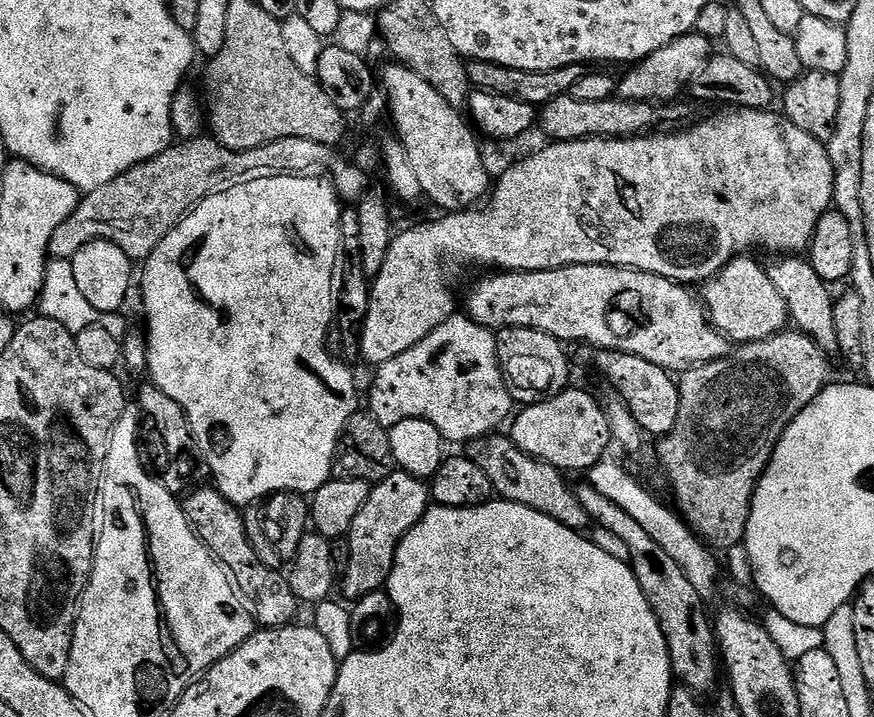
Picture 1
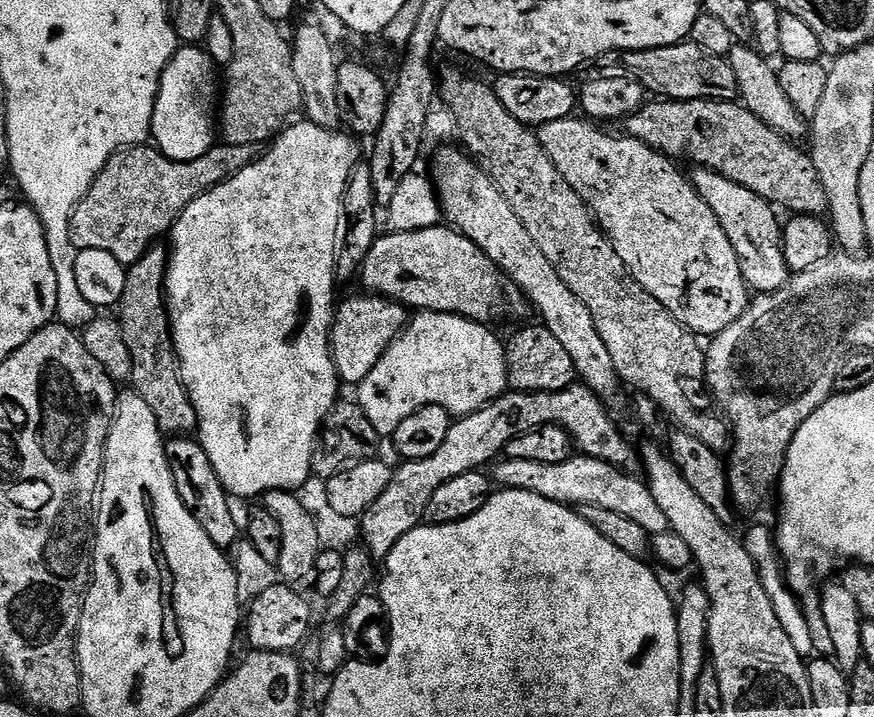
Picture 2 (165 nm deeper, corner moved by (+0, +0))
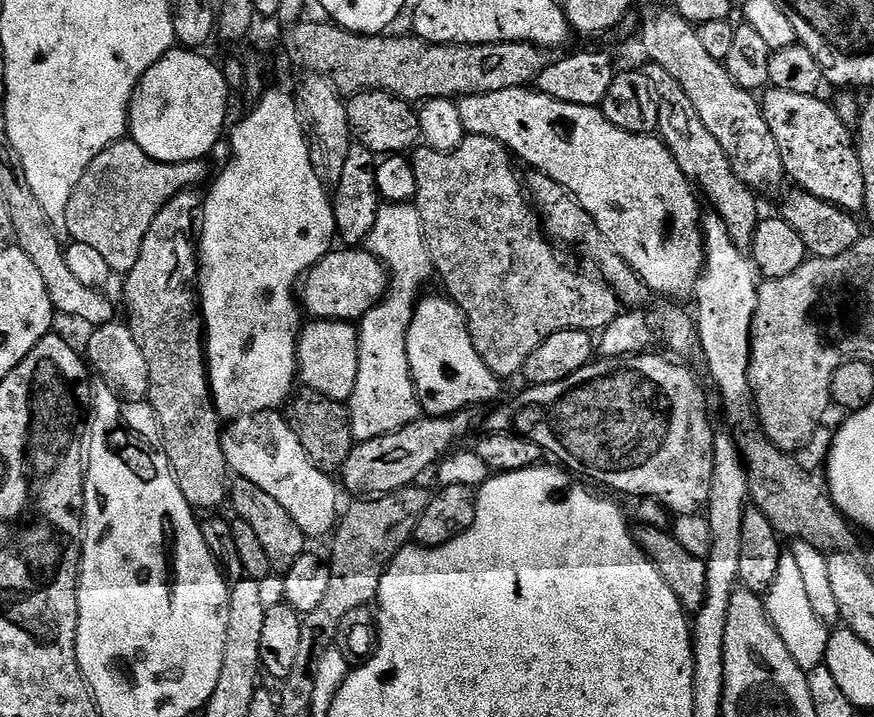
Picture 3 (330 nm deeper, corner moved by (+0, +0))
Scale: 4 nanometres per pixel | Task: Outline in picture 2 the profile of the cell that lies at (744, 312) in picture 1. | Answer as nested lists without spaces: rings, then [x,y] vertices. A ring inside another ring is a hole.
[[[569,118],[567,120],[543,124],[538,130],[540,145],[546,150],[550,162],[554,162],[554,166],[558,166],[558,174],[562,174],[562,178],[566,178],[566,182],[570,182],[572,189],[578,193],[585,204],[587,204],[589,212],[592,213],[596,223],[600,225],[600,231],[603,232],[607,240],[612,243],[614,250],[618,254],[618,258],[622,258],[622,262],[628,268],[628,273],[633,276],[655,300],[662,302],[662,306],[666,306],[666,310],[683,328],[689,328],[697,337],[711,338],[717,336],[722,330],[726,330],[726,326],[733,324],[736,319],[748,309],[750,303],[750,289],[747,282],[742,278],[738,254],[734,250],[734,246],[730,246],[730,238],[726,238],[726,234],[722,230],[722,226],[718,222],[714,210],[710,210],[710,206],[696,193],[696,188],[692,185],[691,179],[689,179],[685,173],[683,176],[683,174],[676,169],[677,161],[673,159],[673,157],[663,156],[658,150],[654,150],[650,146],[638,142],[630,135],[619,134],[620,136],[611,136],[610,133],[603,132],[603,130],[600,129],[603,127],[597,126],[587,119],[576,119],[577,118]]]

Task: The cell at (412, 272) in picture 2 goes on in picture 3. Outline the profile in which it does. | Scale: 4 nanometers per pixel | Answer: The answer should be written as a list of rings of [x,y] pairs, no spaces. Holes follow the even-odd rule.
[[[344,246],[339,250],[326,253],[303,277],[298,300],[312,320],[358,322],[388,292],[390,277],[380,259],[360,246]]]

